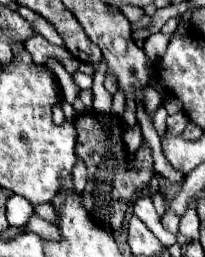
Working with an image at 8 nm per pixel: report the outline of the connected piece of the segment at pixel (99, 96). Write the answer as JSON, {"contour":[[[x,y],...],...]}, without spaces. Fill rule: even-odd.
{"contour":[[[103,59],[98,71],[94,74],[92,84],[93,108],[97,113],[110,113],[112,107],[112,95],[104,87],[106,73],[107,64]]]}

